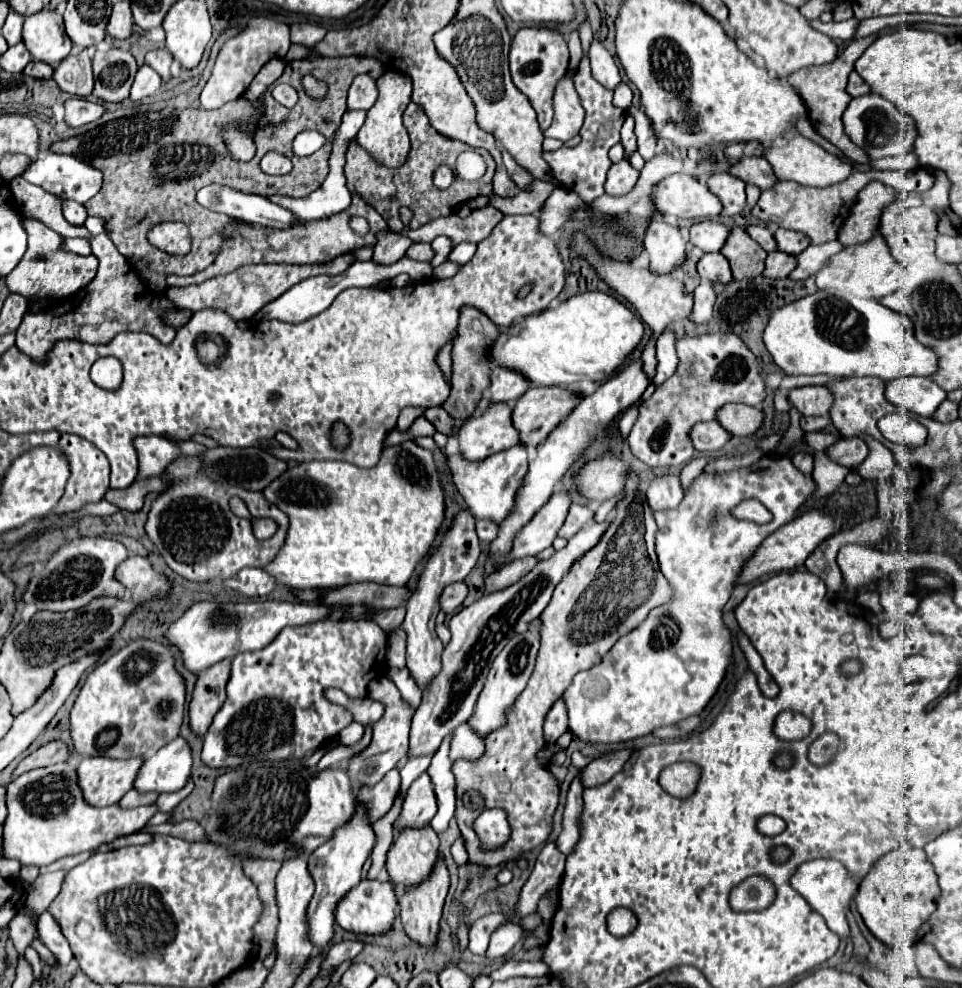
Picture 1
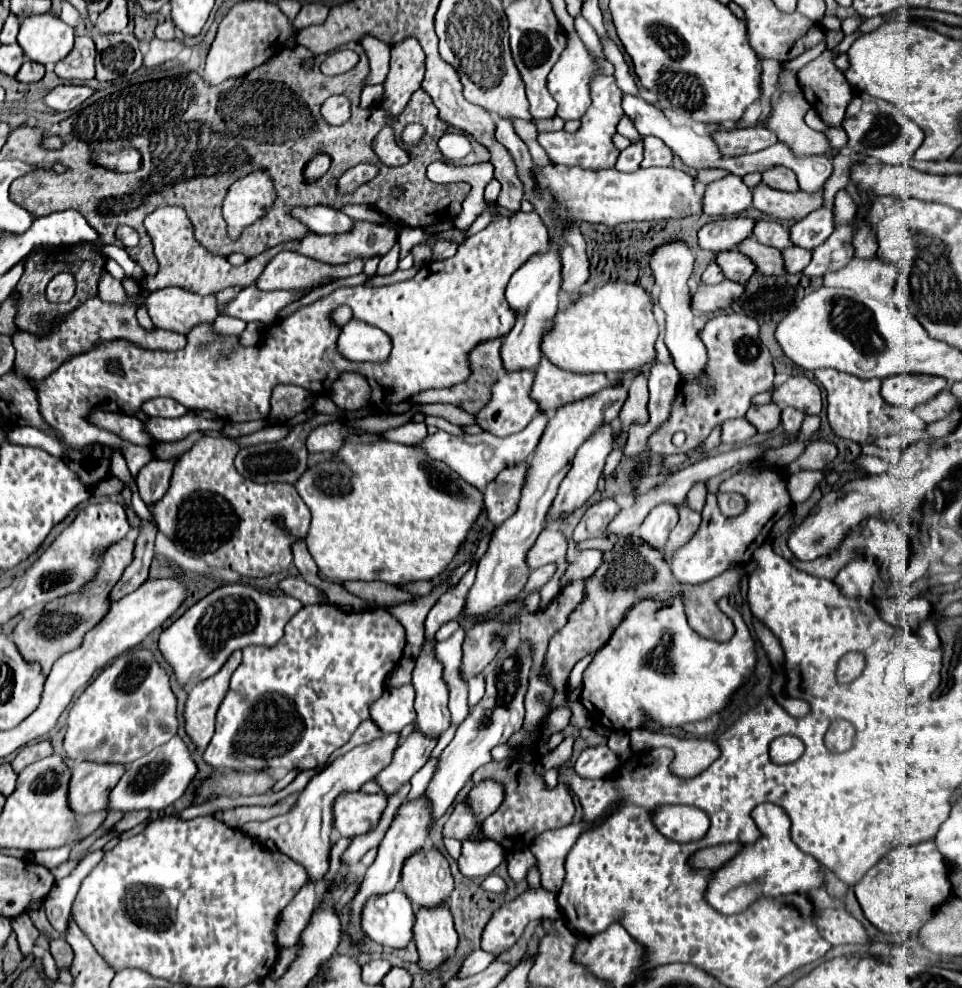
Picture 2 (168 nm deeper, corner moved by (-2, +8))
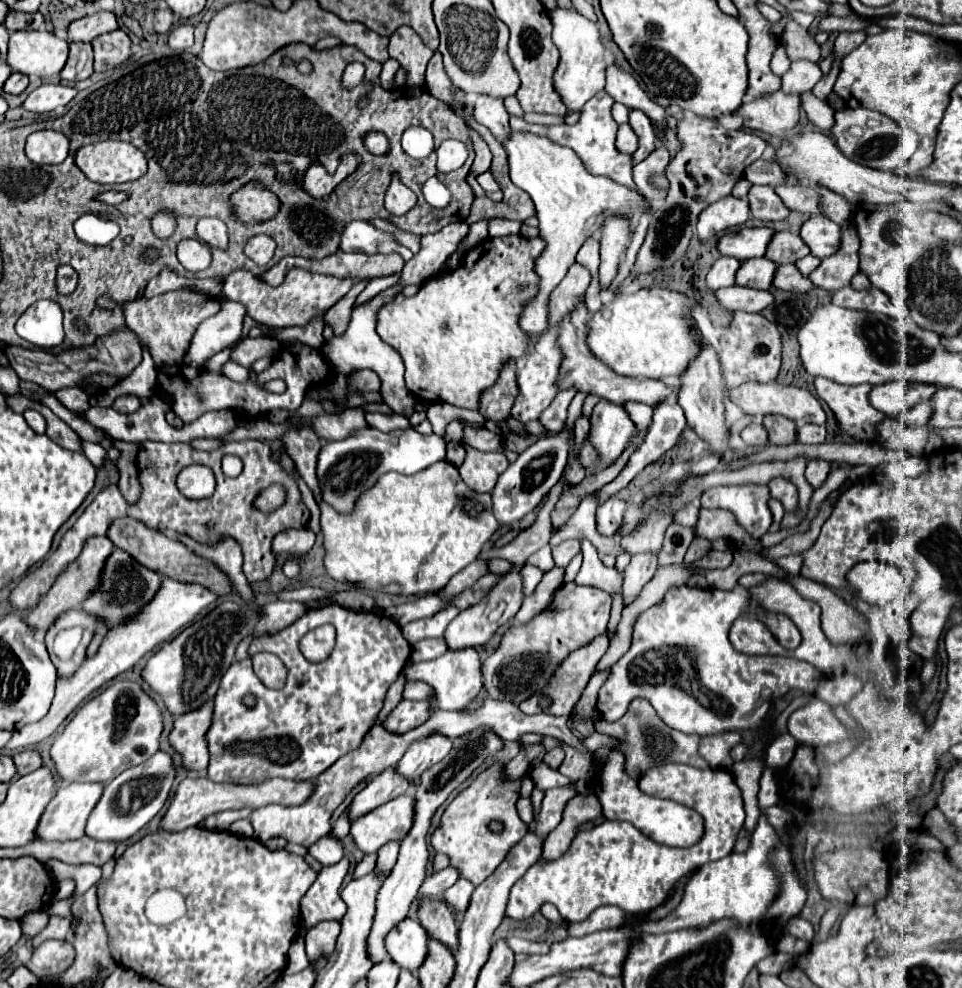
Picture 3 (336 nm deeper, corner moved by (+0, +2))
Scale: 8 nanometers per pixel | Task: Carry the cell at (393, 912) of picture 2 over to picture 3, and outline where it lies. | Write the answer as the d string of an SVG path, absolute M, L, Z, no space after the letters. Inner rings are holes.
M406 917L388 931L384 943L394 963L398 963L402 969L416 971L426 959L428 933L416 919Z

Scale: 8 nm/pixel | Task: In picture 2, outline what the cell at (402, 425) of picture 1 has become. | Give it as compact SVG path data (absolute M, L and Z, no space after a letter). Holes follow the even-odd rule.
M426 417L426 425L436 425L438 429L442 429L442 431L446 431L446 433L452 433L452 435L456 435L456 437L464 437L464 431L462 431L460 427L448 423L448 421L442 419L442 417Z

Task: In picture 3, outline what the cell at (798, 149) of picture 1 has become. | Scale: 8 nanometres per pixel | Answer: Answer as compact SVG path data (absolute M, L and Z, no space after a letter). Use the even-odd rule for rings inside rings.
M782 89L746 101L740 107L744 127L756 127L768 135L786 133L800 121L800 95L784 93Z

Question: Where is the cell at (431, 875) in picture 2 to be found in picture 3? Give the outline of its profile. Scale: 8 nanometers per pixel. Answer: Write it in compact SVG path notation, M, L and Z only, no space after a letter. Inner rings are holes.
M422 897L418 903L418 921L432 939L442 941L450 949L458 947L458 923L444 901Z

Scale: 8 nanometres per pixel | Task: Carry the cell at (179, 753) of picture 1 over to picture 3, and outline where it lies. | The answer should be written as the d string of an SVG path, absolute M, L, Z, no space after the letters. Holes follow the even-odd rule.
M158 751L142 765L126 769L116 779L112 779L110 783L104 785L104 793L102 793L98 805L94 807L94 811L90 813L90 819L86 825L86 835L94 837L94 839L110 839L116 843L132 837L164 807L174 779L176 779L174 759L166 751Z

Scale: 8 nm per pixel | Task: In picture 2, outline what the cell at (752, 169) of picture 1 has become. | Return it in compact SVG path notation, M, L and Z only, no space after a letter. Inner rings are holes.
M784 167L768 169L766 173L762 173L762 181L766 185L770 185L772 189L778 189L778 191L798 191L800 189L796 175L790 169L784 169Z

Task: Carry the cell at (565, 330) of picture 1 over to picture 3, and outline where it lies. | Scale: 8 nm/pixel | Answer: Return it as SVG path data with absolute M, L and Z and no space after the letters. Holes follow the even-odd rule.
M662 287L640 289L636 293L616 293L612 301L604 303L588 319L586 345L596 359L600 359L606 367L610 367L618 375L648 377L648 379L660 379L664 375L680 375L686 369L686 363L694 359L694 355L698 353L696 337L690 333L690 319L688 319L690 311L692 311L690 301Z

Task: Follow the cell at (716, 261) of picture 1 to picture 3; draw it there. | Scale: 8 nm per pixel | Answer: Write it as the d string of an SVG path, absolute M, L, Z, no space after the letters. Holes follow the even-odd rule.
M766 257L746 259L736 271L736 283L752 289L768 289L772 285L772 277L776 271L776 263Z

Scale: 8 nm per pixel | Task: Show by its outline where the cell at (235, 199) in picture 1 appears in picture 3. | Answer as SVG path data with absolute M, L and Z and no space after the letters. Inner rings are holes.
M350 221L344 225L342 235L340 235L340 249L342 251L352 251L352 253L390 253L390 251L400 251L404 261L412 259L412 251L406 247L400 247L392 235L374 229L366 221Z

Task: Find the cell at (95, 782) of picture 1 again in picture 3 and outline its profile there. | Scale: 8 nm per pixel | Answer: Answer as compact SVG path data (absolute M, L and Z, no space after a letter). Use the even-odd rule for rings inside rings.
M70 783L60 787L38 823L38 837L46 841L82 837L86 819L102 797L102 789L102 783Z

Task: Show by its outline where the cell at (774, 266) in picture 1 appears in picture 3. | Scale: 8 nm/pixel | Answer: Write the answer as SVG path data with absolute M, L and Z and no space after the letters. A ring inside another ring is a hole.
M806 255L806 257L802 257L802 259L796 261L796 267L798 267L798 271L800 271L802 275L808 277L808 275L818 267L818 263L820 263L818 257L814 257L814 255Z

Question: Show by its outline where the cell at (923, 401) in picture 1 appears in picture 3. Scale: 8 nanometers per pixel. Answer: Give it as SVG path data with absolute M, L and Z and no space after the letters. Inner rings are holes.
M890 381L886 385L876 385L870 391L870 403L888 417L900 417L906 409L914 407L916 403L930 401L936 389L936 385Z

